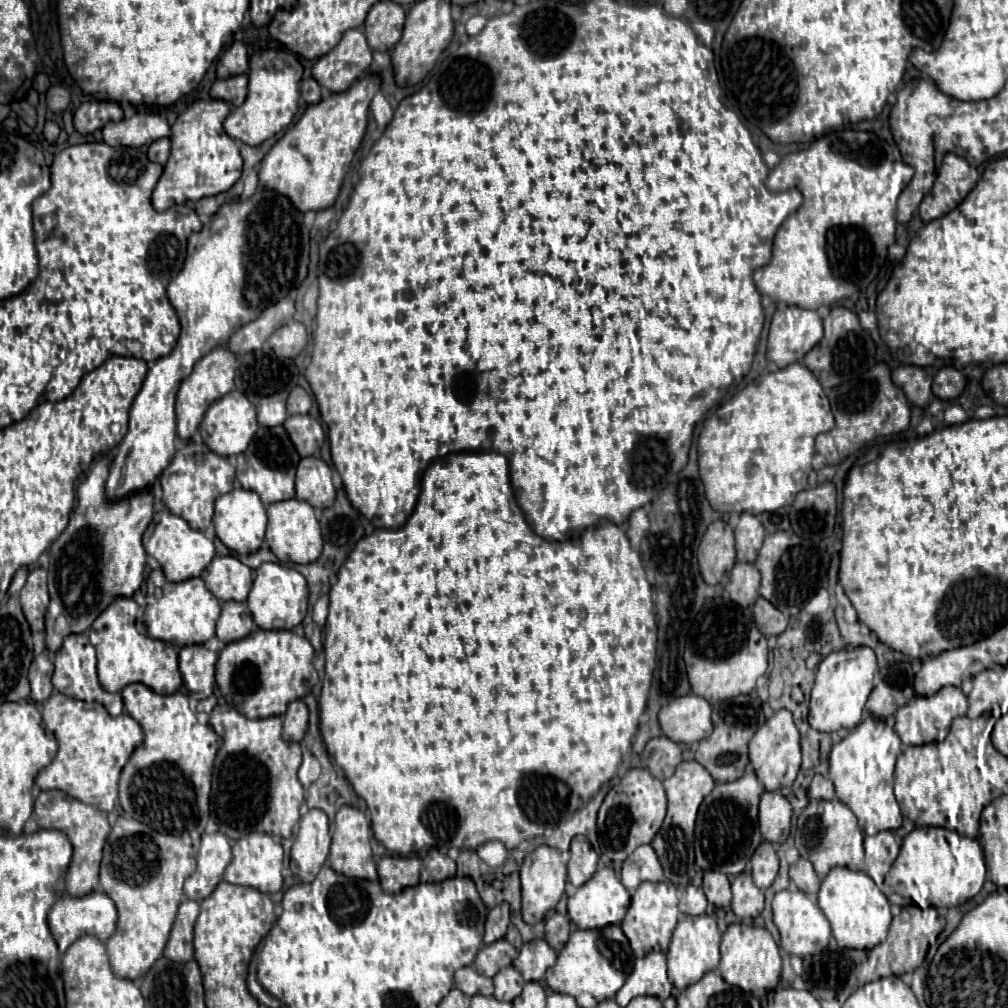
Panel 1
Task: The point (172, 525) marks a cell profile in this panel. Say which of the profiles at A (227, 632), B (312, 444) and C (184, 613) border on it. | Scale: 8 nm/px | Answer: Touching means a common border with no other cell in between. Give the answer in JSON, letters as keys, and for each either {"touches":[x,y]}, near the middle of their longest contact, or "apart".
{"A":"apart","B":"apart","C":{"touches":[174,582]}}

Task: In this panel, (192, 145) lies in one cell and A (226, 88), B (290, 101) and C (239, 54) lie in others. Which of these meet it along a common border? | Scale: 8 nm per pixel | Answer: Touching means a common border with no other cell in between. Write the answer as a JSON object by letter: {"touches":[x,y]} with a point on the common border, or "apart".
{"A":{"touches":[227,103]},"B":{"touches":[226,132]},"C":"apart"}

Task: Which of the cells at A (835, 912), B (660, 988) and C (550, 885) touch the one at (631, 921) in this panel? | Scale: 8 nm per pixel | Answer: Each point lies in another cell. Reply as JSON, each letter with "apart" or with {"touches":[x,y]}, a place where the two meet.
{"A":"apart","B":{"touches":[652,950]},"C":"apart"}

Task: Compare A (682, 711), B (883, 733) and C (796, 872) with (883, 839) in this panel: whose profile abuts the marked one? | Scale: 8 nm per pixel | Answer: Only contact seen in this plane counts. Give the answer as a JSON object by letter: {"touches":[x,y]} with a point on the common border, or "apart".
{"A":"apart","B":{"touches":[879,832]},"C":"apart"}

